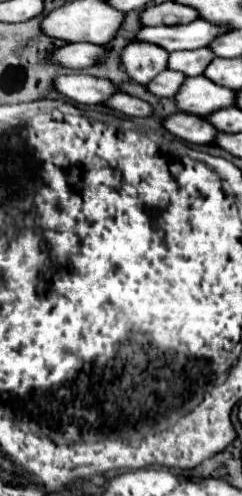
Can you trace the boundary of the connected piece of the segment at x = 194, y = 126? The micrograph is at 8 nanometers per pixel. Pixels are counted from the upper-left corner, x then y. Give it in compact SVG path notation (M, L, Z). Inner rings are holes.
M178 112L178 114L170 116L164 122L164 126L174 136L178 136L186 142L192 142L192 144L210 144L218 134L218 130L208 120L186 114L186 112Z

